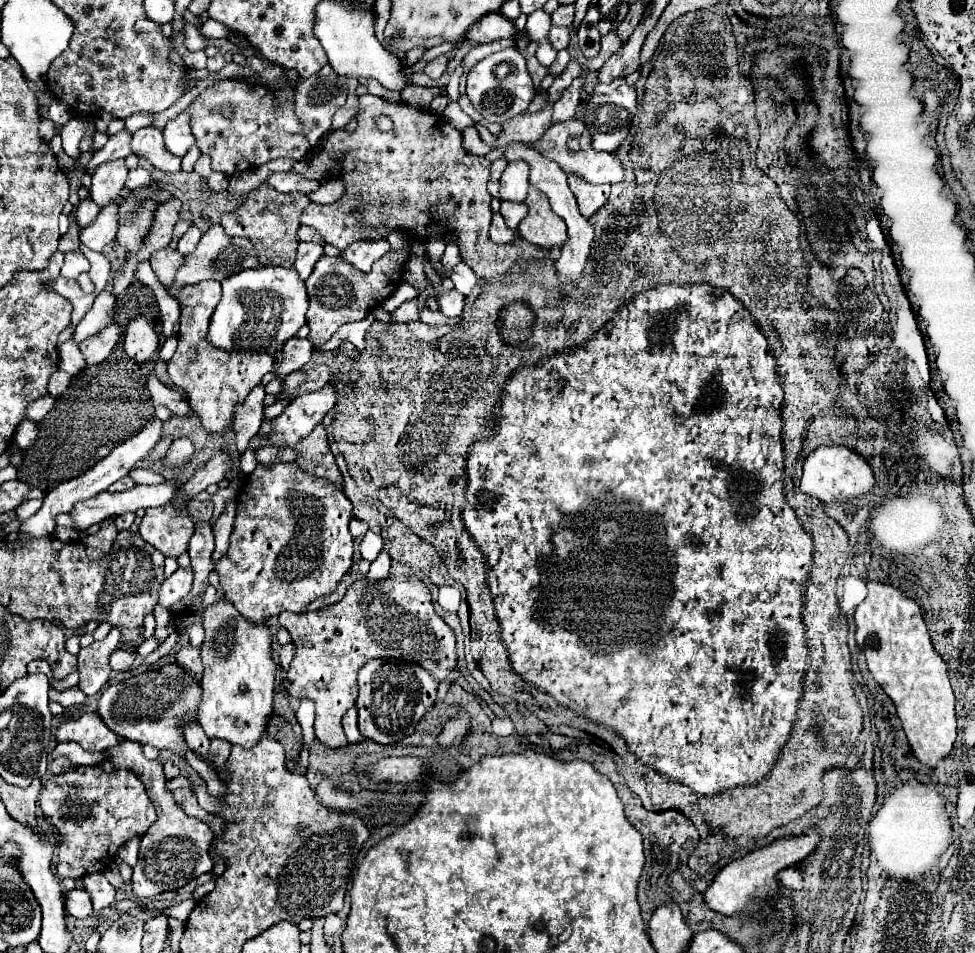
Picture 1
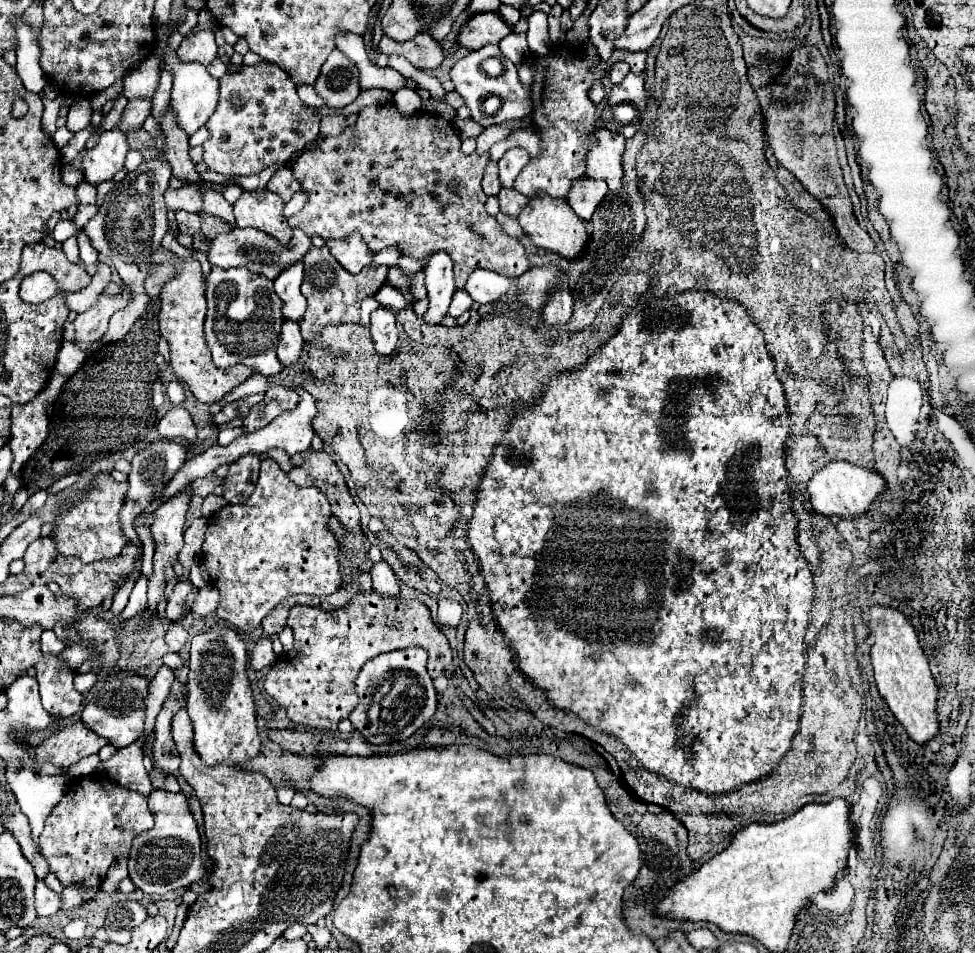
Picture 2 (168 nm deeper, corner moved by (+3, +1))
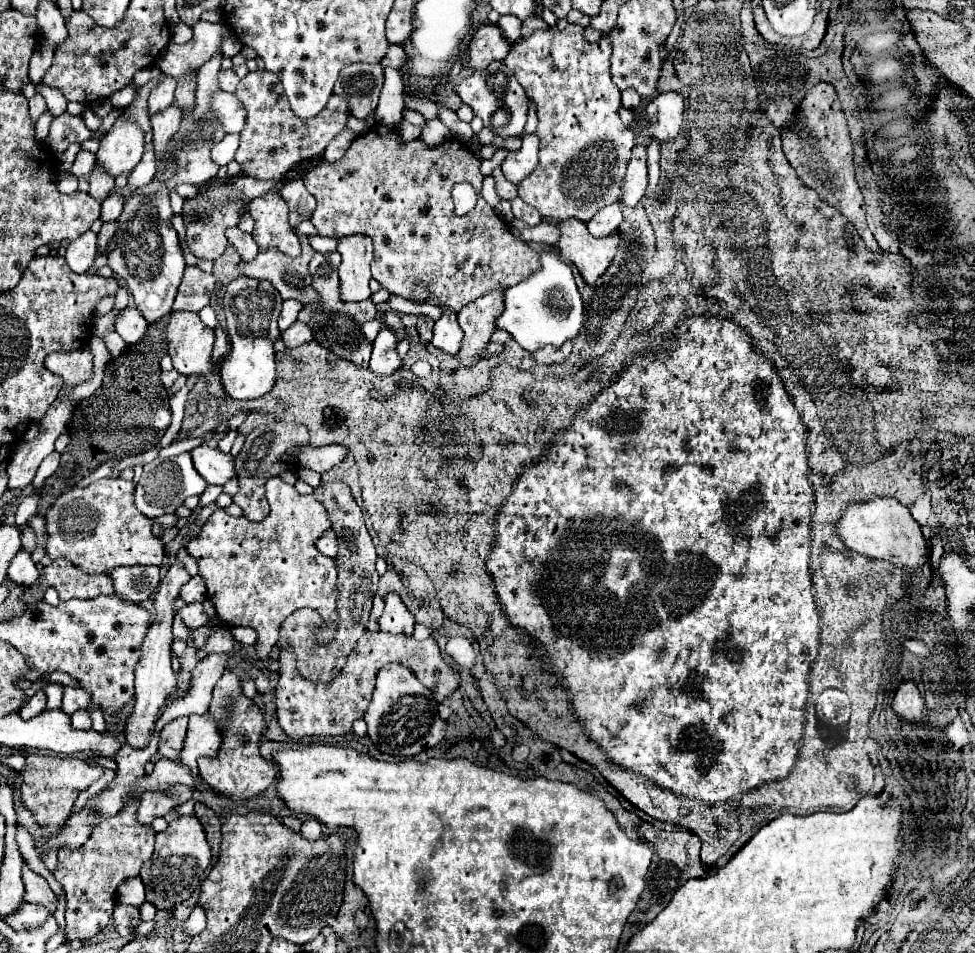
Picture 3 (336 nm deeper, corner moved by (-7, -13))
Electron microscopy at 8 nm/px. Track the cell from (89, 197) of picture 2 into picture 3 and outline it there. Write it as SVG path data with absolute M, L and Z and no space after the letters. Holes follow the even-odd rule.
M96 164L92 174L90 174L90 190L88 190L88 194L94 196L98 202L102 202L110 188L114 188L114 178L110 178L110 174L106 174L106 170L102 170L102 166Z

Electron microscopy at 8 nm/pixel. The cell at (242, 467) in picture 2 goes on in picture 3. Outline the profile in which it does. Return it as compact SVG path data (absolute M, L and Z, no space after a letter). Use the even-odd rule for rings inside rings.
M270 420L266 424L260 424L258 428L254 428L248 436L246 442L240 450L240 454L236 456L236 474L238 474L238 486L240 492L234 496L234 502L244 510L244 516L248 520L262 520L268 514L268 502L264 496L264 484L268 478L280 476L282 472L290 470L294 467L294 450L300 446L308 446L310 438L308 438L308 430L306 426L298 424L298 422L278 422L278 420Z

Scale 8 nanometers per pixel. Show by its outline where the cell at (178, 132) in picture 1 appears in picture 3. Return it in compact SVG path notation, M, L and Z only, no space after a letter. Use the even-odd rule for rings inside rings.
M222 90L216 92L212 98L212 110L216 112L226 132L242 132L242 126L246 122L246 108L234 94Z

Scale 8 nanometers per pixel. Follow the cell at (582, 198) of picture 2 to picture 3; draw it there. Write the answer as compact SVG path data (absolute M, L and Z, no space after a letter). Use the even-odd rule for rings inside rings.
M610 204L606 208L602 208L590 222L588 222L588 230L592 236L610 236L618 230L620 222L624 220L622 216L622 210L620 210L620 204Z

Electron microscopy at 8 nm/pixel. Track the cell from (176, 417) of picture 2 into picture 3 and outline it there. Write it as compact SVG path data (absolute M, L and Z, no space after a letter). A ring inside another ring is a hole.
M196 446L190 450L194 468L198 474L208 482L208 484L218 484L224 486L228 480L236 476L234 470L234 456L232 454L222 454L220 450L212 446Z

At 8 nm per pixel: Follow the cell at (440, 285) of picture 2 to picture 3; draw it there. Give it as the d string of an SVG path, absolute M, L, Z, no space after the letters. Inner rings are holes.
M446 312L436 324L434 324L434 338L432 346L440 348L446 354L458 354L460 342L462 342L462 328L458 326L456 312Z

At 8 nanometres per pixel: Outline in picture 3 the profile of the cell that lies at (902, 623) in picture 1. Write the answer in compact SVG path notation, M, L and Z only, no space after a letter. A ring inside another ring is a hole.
M906 680L900 684L896 696L894 696L894 704L892 704L894 712L900 714L906 720L920 720L922 718L922 710L924 710L924 698L916 686L916 682Z

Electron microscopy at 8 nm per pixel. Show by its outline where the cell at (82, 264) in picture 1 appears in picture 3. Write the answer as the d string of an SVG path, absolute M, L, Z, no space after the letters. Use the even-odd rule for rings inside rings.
M86 232L82 234L78 240L70 242L68 248L66 248L66 262L68 266L74 270L74 272L88 272L94 258L98 254L98 248L96 248L96 234L94 232Z

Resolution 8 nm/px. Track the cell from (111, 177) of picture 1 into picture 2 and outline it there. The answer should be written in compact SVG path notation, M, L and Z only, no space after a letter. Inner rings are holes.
M106 130L100 134L98 144L84 152L84 176L88 184L98 186L112 180L118 170L124 168L124 158L128 152L128 140L118 130Z

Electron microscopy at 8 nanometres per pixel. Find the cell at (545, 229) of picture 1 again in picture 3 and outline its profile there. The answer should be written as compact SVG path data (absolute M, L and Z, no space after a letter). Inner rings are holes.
M574 218L560 222L558 226L562 236L556 246L562 258L572 262L580 270L586 284L594 284L614 260L620 246L620 236L610 234L604 238L594 238L588 232L586 224Z

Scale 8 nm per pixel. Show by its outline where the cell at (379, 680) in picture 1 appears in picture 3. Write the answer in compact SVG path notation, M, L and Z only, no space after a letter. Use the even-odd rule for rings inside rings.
M390 664L380 670L364 722L368 724L370 740L380 752L402 758L412 758L422 750L436 746L446 734L446 722L438 716L438 702L432 692L422 686L422 682L418 682L418 678L402 664Z

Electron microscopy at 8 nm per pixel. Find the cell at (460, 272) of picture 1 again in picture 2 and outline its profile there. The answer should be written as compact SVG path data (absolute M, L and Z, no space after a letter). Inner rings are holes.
M558 266L532 268L532 270L524 272L520 278L504 278L504 276L496 276L496 272L490 272L490 270L476 270L476 272L472 272L472 276L468 276L468 280L464 284L464 290L472 296L474 302L480 302L480 304L496 302L496 300L502 300L502 298L512 298L512 300L524 302L530 310L538 312L538 310L544 308L548 294L556 288L558 276L560 276Z

